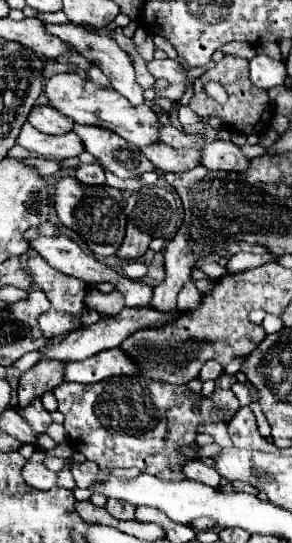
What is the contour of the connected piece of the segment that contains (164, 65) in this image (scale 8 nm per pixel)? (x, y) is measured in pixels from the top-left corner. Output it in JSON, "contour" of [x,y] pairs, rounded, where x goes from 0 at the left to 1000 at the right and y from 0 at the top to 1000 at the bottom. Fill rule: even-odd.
{"contour":[[[524,109],[503,123],[510,123],[510,134],[531,145],[565,145],[579,153],[579,160],[545,168],[538,177],[575,180],[586,186],[599,186],[599,190],[613,190],[620,179],[640,168],[640,157],[647,157],[640,127],[627,120],[613,120],[599,109]]]}

